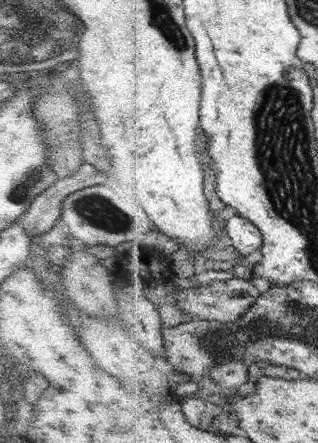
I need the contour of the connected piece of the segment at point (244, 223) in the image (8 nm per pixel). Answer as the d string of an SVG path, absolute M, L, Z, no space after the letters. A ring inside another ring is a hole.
M236 214L228 220L227 231L229 242L241 253L241 258L261 252L264 246L264 235L261 228L257 227L252 220Z

